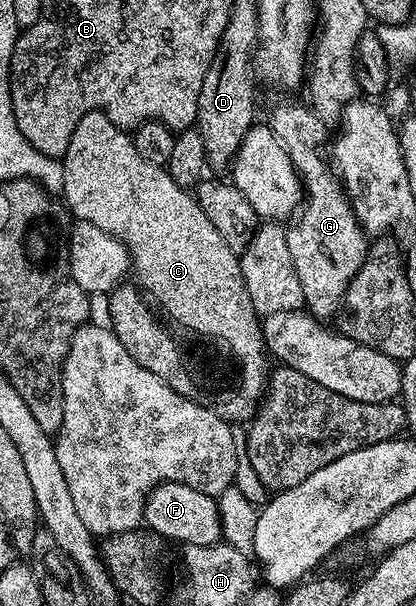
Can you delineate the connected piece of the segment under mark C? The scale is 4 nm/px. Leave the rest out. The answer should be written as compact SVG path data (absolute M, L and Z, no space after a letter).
M99 111L89 113L85 117L81 117L81 121L77 121L77 129L73 129L73 137L69 137L69 149L63 154L61 162L65 173L65 185L61 192L61 199L68 212L75 219L93 221L93 225L97 225L97 229L105 229L105 233L117 237L127 247L129 263L133 268L133 275L135 271L135 279L139 284L134 287L130 281L127 281L110 292L111 304L108 305L107 311L111 314L110 330L115 332L121 345L125 345L125 349L133 357L133 361L137 361L145 369L149 369L149 373L161 377L161 381L165 381L165 385L169 385L171 391L181 393L181 397L191 399L202 407L209 408L213 413L217 413L217 417L221 417L229 424L238 425L243 422L246 424L254 419L255 412L263 402L269 378L269 366L267 367L269 355L265 350L261 319L256 315L253 305L249 301L249 293L245 289L245 281L241 277L239 255L233 249L229 249L229 245L225 245L225 240L221 238L221 233L217 233L217 229L213 229L213 221L209 221L209 217L205 217L198 199L188 188L177 185L177 181L173 181L173 177L169 177L167 170L145 161L145 157L141 157L141 153L137 153L134 138L124 128L113 125L113 121L109 121L109 117L105 117Z

